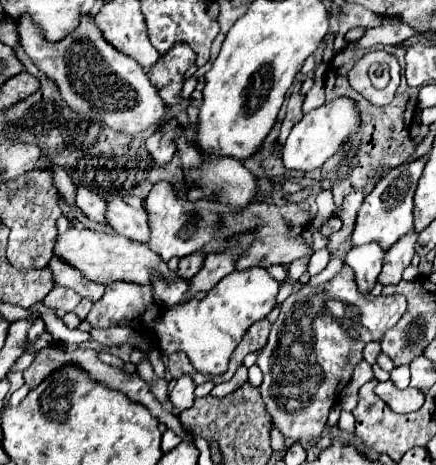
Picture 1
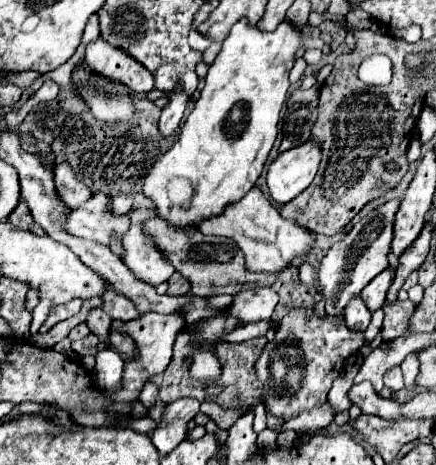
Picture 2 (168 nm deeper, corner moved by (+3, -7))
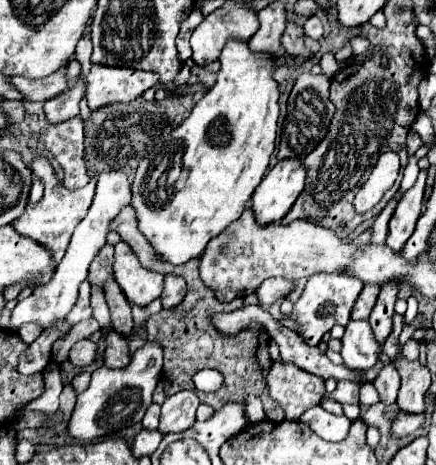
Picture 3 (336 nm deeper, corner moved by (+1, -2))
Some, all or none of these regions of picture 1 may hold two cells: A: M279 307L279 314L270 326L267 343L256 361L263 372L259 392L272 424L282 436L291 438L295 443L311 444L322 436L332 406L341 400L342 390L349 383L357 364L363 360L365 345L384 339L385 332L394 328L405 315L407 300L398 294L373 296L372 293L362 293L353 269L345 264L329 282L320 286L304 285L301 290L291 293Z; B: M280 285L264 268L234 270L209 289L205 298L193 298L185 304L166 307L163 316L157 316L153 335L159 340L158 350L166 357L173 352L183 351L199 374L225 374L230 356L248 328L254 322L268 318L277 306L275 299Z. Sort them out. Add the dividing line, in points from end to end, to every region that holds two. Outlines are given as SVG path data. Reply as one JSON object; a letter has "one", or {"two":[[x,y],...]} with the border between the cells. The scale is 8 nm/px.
{"A":"one","B":"one"}

